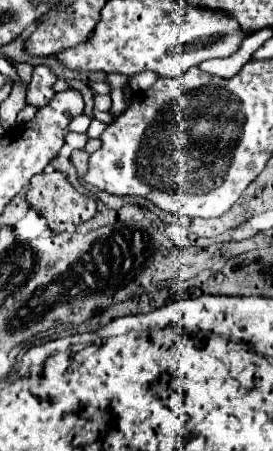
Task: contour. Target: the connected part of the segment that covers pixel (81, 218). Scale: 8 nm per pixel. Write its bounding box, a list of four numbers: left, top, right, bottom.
[27,170,97,232]

